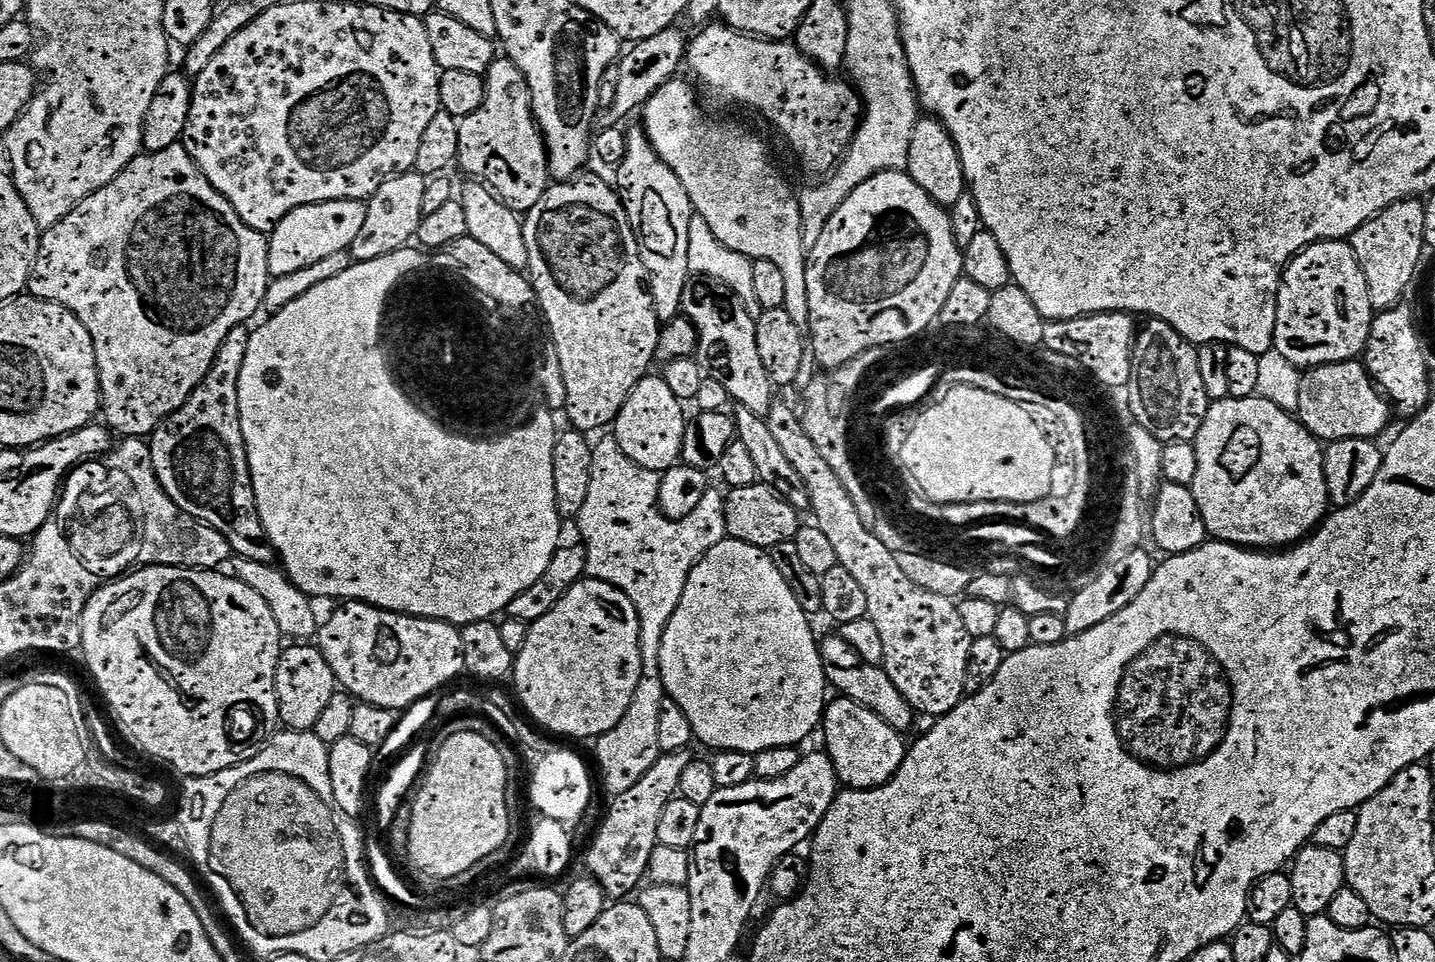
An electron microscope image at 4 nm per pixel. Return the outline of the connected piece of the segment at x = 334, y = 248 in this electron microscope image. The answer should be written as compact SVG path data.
M340 201L315 205L310 211L291 215L270 236L270 272L273 277L304 272L339 252L353 247L366 228L366 208L359 201Z

